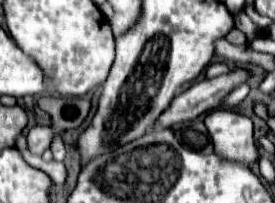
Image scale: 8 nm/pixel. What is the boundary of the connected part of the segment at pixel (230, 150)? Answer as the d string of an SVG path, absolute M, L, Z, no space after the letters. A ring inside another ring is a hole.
M215 109L205 117L205 125L215 145L215 153L251 165L257 159L253 121L237 111Z

